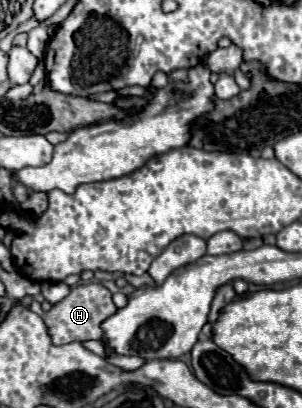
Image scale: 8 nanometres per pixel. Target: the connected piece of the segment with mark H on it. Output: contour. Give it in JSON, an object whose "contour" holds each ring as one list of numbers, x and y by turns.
{"contour":[[78,284,70,290,70,294,52,306,50,312,44,314,44,322,50,328,50,336,54,344,68,344,68,342,82,342,82,340,102,340,102,320,106,320,110,314,116,312,116,306,112,302,112,294,102,284]]}

